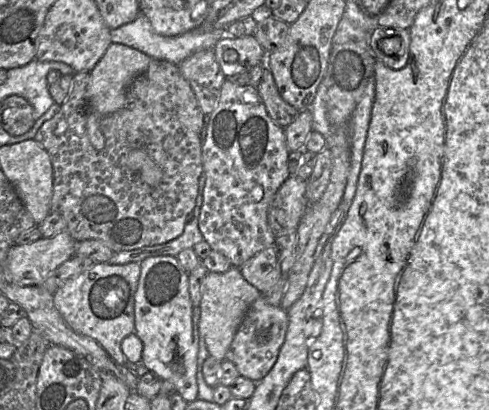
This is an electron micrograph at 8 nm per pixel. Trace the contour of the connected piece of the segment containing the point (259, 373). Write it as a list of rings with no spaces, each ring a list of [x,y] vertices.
[[[261,295],[246,311],[226,352],[225,359],[236,366],[241,376],[256,383],[259,382],[275,364],[285,340],[287,326],[287,310],[280,306],[270,305]]]

